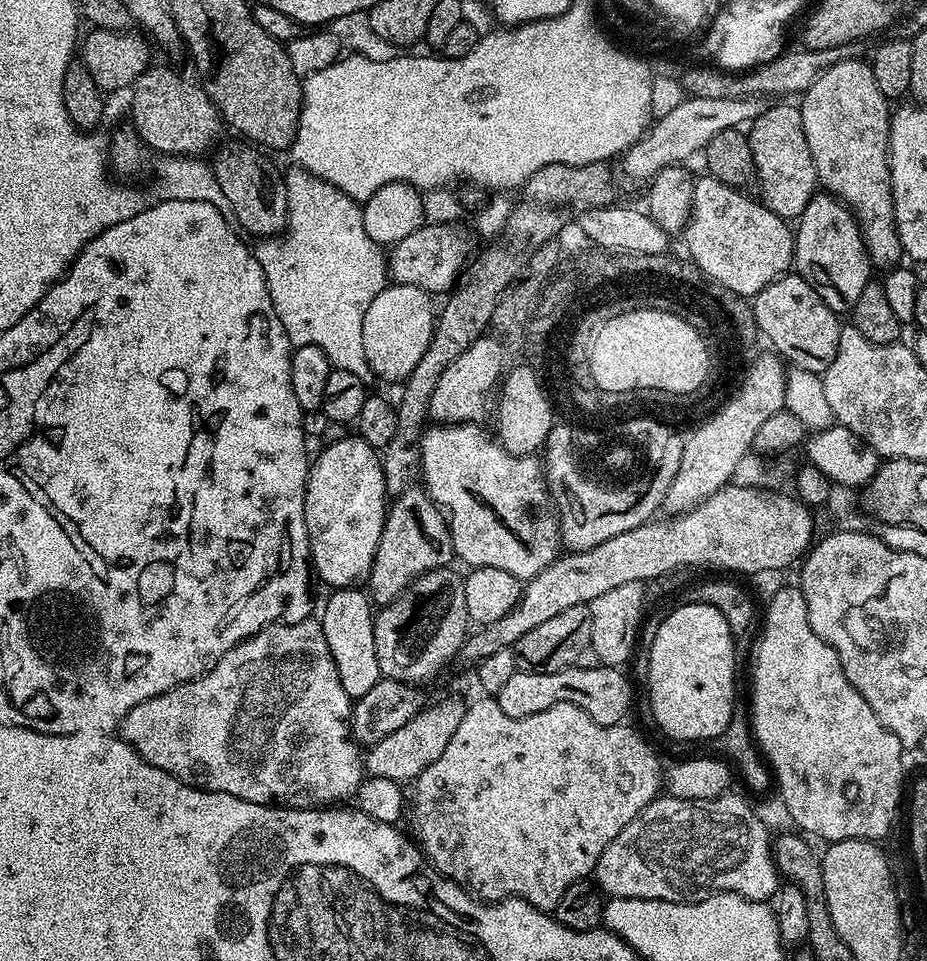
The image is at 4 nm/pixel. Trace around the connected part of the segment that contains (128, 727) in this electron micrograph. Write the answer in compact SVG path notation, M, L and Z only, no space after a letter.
M309 618L298 622L297 624L267 624L262 630L258 630L258 634L254 634L250 638L246 638L242 642L238 642L230 650L226 650L226 654L222 654L222 658L213 666L213 668L204 676L200 676L197 680L191 680L185 684L180 684L177 688L172 688L168 692L158 694L154 698L150 698L146 702L138 702L138 706L134 706L134 710L130 710L130 714L126 714L124 723L120 725L119 735L125 740L130 747L135 750L145 760L154 766L158 766L158 770L162 770L166 774L170 774L174 778L178 778L184 784L189 784L195 788L201 788L207 792L221 792L222 794L234 794L234 798L242 798L246 802L254 802L255 804L270 804L282 808L323 808L325 806L336 806L341 802L348 802L353 799L360 785L360 781L365 779L364 762L362 759L361 745L357 744L352 738L352 705L354 701L352 697L346 694L346 690L342 690L342 678L338 678L338 666L334 666L334 658L330 654L330 646L326 644L326 634L322 634L322 626L319 619Z

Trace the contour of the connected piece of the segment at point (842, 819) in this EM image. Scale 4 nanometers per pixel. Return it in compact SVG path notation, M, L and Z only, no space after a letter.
M792 586L792 588L778 589L768 600L768 613L765 616L763 613L762 624L763 620L764 633L761 636L759 633L758 643L755 645L755 648L757 647L756 669L752 672L750 727L754 733L755 743L758 745L760 752L766 757L767 763L774 773L775 783L777 785L780 783L779 798L784 800L787 809L790 810L790 816L795 827L809 837L816 837L829 842L834 840L883 841L883 836L891 830L892 823L896 820L896 811L899 808L901 811L902 808L902 793L906 788L906 780L904 784L904 755L906 755L904 745L898 742L898 738L894 733L886 730L886 726L882 726L882 722L878 722L878 714L874 714L874 710L870 710L866 698L862 698L862 694L858 694L858 690L854 690L854 686L850 686L836 651L826 642L822 642L822 638L818 638L818 634L814 634L806 610L806 598L800 592L799 587Z

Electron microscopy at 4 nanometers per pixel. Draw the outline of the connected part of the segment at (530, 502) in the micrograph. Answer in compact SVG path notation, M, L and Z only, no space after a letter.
M476 422L425 427L420 437L422 487L447 519L457 561L468 564L469 569L506 570L506 574L514 574L514 578L527 582L546 570L562 552L560 521L546 487L546 473L539 455L511 456L499 439L492 437L491 440L480 427Z

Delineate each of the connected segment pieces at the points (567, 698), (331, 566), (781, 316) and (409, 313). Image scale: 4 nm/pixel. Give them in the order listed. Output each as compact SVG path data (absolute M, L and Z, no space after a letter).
M597 666L595 668L571 668L561 672L526 672L518 670L510 674L502 690L494 693L498 706L502 706L510 718L526 718L530 714L538 714L538 710L546 710L558 702L570 702L599 724L618 724L625 718L628 707L632 704L632 688L623 676L620 668Z
M359 435L336 440L311 461L304 487L304 517L311 567L329 589L355 588L367 581L386 515L384 475L377 449Z
M785 274L779 276L774 282L770 282L770 286L763 288L751 301L751 308L756 324L762 326L769 345L777 348L789 365L822 374L828 369L830 362L834 362L834 354L838 354L841 317L832 312L830 306L826 306L826 302L818 298L814 286L810 286L810 282L806 282L798 274Z
M389 283L376 297L370 302L366 310L366 318L362 326L362 350L364 351L364 362L369 373L373 372L376 376L381 376L384 380L397 380L403 382L422 362L426 350L432 341L432 331L436 329L438 319L437 309L432 309L433 297L429 293L422 291L413 284Z

